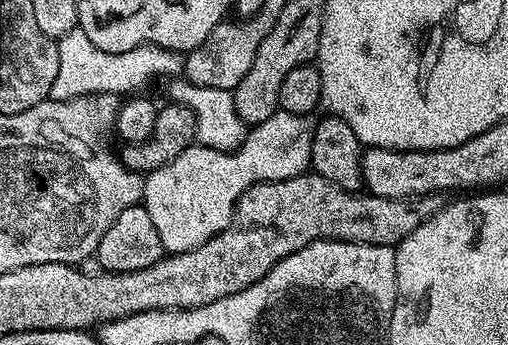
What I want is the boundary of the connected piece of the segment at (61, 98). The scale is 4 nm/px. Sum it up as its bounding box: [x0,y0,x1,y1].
[49,28,183,102]

